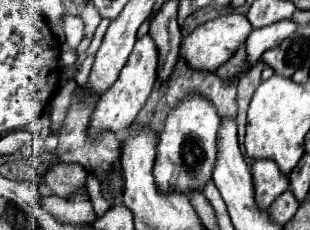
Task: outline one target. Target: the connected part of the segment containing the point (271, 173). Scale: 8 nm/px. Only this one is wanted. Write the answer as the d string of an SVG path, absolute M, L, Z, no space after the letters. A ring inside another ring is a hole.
M256 161L252 165L256 203L260 209L268 209L272 201L288 189L288 175L278 173L278 165L274 161Z

